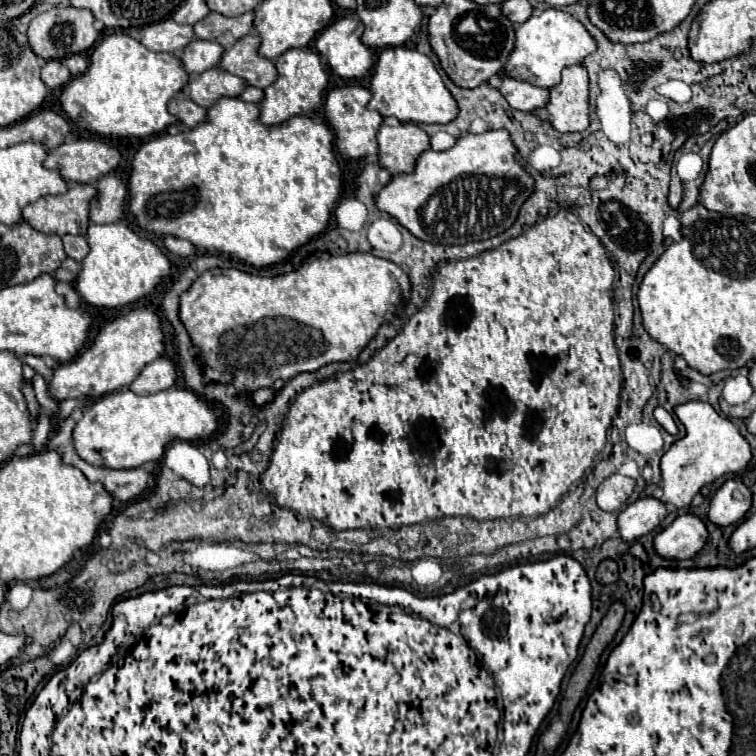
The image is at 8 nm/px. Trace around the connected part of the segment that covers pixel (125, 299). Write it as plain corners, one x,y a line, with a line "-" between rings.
114,222
114,224
90,224
86,240
90,244
90,252
88,256
82,260
82,270
78,274
76,280
76,290
78,294
92,306
102,306
102,308
118,308
124,304
130,304
138,298
148,296
150,292
154,292
154,288
170,274
170,260
166,254
162,254
162,250
158,248
158,244
154,244
152,240
144,240
140,238
132,228
128,228
122,222

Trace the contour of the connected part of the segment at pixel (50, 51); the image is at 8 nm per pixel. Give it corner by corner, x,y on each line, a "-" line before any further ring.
56,6
48,12
38,14
30,26
28,26
28,44
32,48
32,52
44,60
62,60
68,54
80,54
86,52
94,46
98,32
94,30
94,16
90,10
78,10
78,8
64,8
64,6

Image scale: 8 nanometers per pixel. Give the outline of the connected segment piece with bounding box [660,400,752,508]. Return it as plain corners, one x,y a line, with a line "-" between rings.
692,400
674,408
678,420
686,426
686,438
672,444
672,448
662,456
662,502
684,508
692,502
694,494
702,486
712,484
720,476
740,472
752,458
748,442
740,436
730,418
722,418
708,402

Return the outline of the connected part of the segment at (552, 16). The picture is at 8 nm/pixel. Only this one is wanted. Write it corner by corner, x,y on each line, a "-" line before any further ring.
548,8
542,12
534,12
528,22
518,26
516,48
510,54
504,72
506,76
516,80
524,80
542,88
552,88
560,84
562,68
580,64
594,50
596,50
596,40
590,36
590,32
584,28
580,20
576,20
572,14
564,10

